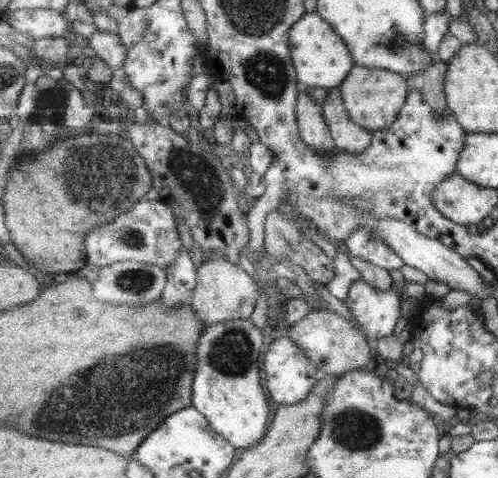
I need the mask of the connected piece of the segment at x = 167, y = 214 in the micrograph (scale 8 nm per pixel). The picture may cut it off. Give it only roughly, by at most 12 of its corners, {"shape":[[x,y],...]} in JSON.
{"shape":[[140,200],[86,239],[90,263],[168,269],[182,239],[173,206]]}

